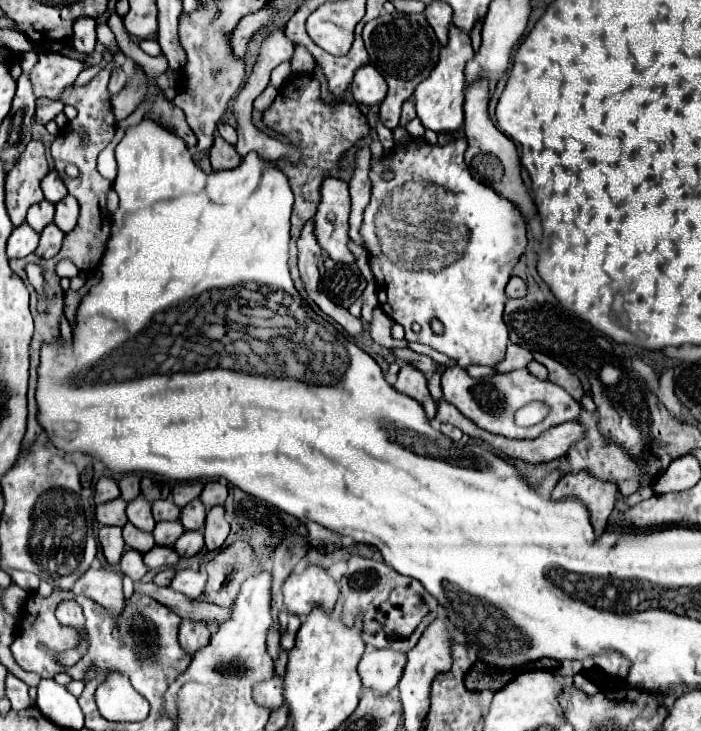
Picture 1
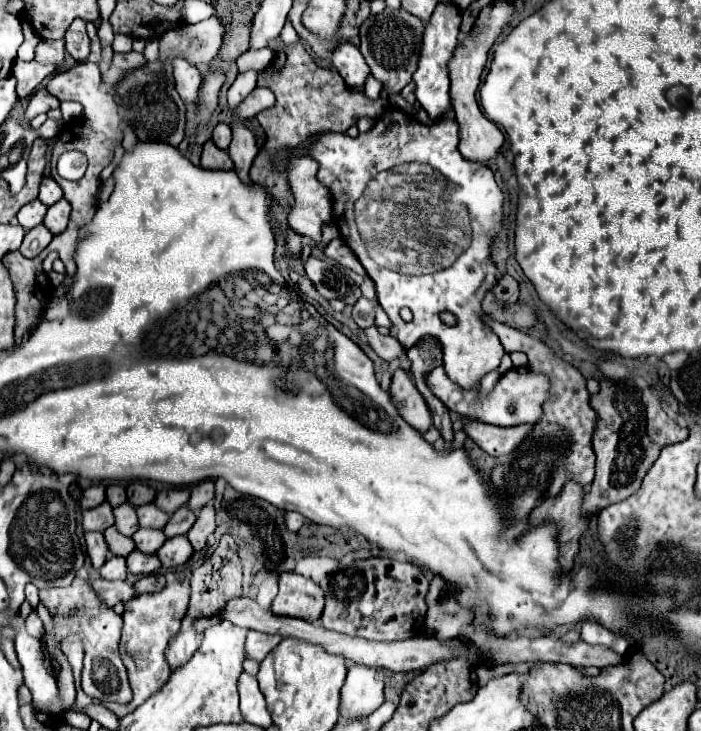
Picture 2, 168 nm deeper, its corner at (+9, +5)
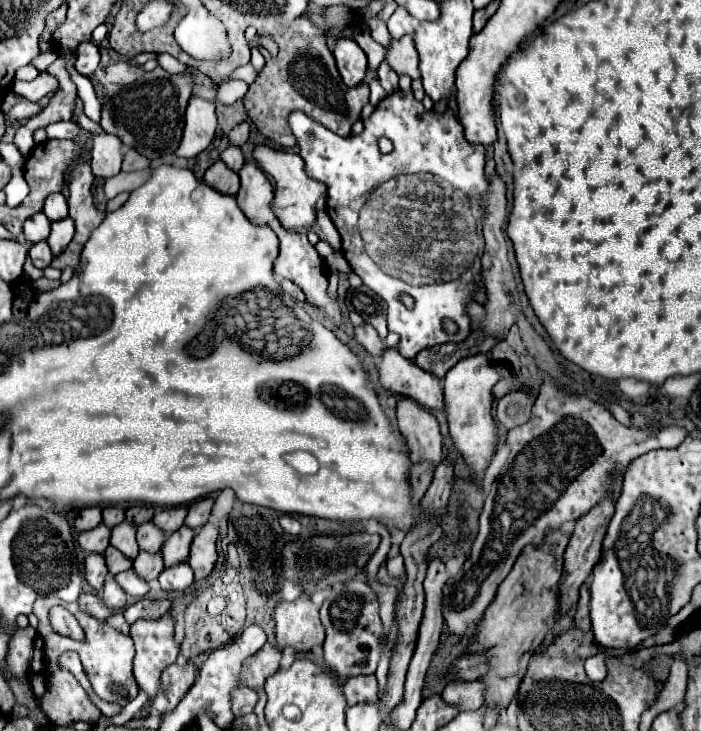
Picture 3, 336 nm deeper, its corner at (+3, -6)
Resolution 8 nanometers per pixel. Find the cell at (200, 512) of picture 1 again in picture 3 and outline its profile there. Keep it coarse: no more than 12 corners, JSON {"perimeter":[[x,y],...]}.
{"perimeter":[[187,525],[163,543],[165,567],[189,557],[195,531]]}

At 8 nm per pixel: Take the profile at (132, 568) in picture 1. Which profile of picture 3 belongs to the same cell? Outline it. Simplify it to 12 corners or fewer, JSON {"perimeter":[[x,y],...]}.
{"perimeter":[[107,575],[101,599],[113,609],[125,609],[127,595],[113,575]]}

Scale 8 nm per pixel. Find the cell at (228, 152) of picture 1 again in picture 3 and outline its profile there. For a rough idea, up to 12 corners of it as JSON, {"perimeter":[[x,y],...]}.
{"perimeter":[[221,159],[205,171],[205,183],[227,195],[239,191],[239,175]]}

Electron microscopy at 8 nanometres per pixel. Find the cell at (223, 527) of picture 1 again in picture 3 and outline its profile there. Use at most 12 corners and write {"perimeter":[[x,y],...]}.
{"perimeter":[[205,523],[195,535],[189,565],[195,579],[211,573],[217,561],[219,531]]}

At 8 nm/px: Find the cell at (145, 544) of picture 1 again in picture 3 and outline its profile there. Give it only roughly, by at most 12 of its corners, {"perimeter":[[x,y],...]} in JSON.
{"perimeter":[[113,545],[107,547],[105,559],[111,575],[127,571],[133,561]]}

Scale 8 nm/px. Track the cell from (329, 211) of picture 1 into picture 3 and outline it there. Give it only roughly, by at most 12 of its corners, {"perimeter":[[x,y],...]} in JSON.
{"perimeter":[[253,151],[275,179],[273,211],[287,231],[313,229],[327,187],[297,153]]}

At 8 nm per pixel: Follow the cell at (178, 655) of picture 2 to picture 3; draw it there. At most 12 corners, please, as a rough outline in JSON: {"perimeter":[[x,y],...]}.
{"perimeter":[[193,661],[165,667],[161,691],[150,713],[171,711],[189,691],[197,665]]}

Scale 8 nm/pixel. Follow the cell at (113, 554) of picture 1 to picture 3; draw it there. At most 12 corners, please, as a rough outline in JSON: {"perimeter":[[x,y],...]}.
{"perimeter":[[89,553],[85,559],[85,579],[101,591],[109,569],[105,557]]}

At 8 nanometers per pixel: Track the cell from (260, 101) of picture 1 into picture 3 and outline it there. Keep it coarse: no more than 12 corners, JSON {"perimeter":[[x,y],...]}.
{"perimeter":[[251,119],[239,123],[229,135],[231,143],[243,145],[249,139]]}

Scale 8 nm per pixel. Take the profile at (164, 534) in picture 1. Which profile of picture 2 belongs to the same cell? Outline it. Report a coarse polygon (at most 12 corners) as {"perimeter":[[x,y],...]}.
{"perimeter":[[137,530],[133,534],[139,552],[155,554],[165,534],[161,530]]}

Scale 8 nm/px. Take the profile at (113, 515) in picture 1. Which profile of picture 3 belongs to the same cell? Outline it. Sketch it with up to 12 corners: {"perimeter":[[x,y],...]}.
{"perimeter":[[101,523],[79,535],[87,553],[105,553],[111,527]]}

